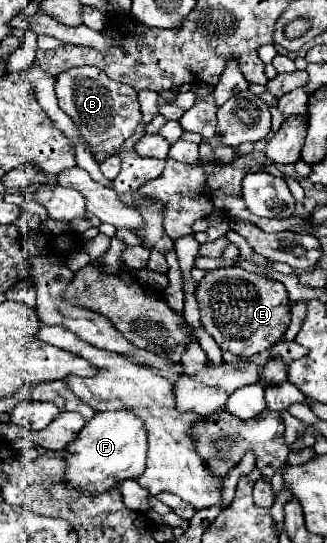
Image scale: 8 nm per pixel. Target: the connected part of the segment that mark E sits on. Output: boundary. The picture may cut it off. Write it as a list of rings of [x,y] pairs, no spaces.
[[[242,268],[210,270],[194,292],[200,306],[200,322],[226,352],[254,356],[278,344],[290,324],[290,300],[282,282],[250,274]]]

